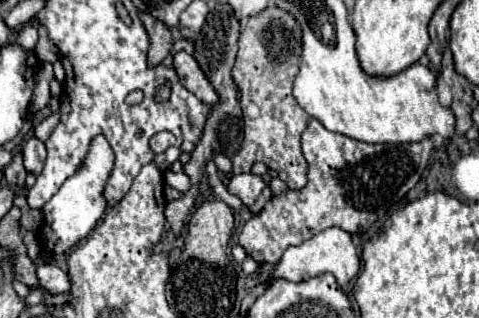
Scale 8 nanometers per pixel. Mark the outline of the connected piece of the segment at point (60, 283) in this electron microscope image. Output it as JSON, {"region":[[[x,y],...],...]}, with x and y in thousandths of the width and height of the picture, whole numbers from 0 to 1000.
{"region":[[[94,827],[77,846],[77,871],[90,896],[90,909],[102,921],[102,928],[123,928],[123,921],[144,921],[148,915],[148,896],[152,884],[144,877],[144,865],[136,852],[127,852],[123,840],[106,833],[106,827]]]}

